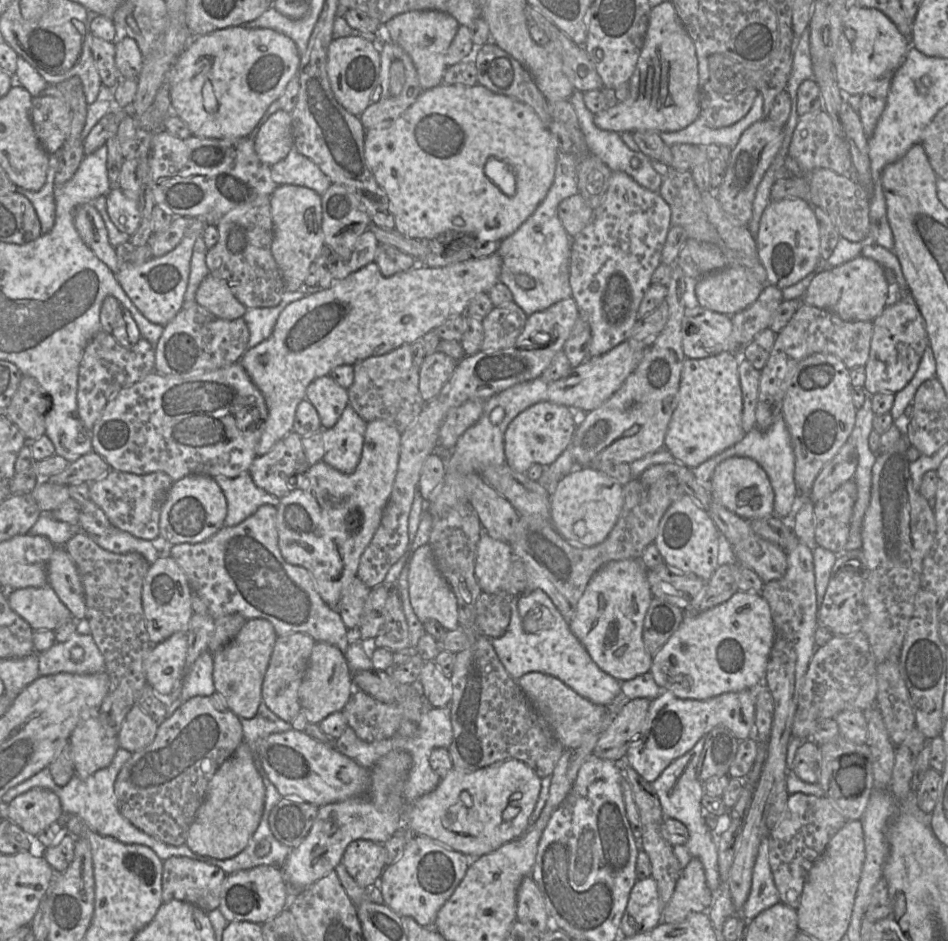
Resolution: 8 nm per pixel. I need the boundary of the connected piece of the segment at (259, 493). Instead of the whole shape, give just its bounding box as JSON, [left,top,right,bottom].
[213,472,280,527]

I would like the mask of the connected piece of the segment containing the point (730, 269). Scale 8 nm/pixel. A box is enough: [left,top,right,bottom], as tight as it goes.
[694,266,764,316]

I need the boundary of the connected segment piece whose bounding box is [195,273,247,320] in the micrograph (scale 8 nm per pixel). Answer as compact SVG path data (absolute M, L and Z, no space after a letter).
M210 273L200 283L195 301L216 317L224 320L241 318L247 310L230 291L226 281L217 279Z

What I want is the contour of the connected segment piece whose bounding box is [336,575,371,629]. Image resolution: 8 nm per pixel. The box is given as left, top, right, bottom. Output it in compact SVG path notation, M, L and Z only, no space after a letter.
M357 575L343 587L336 610L348 629L358 628L370 590Z

